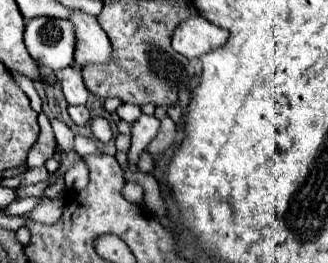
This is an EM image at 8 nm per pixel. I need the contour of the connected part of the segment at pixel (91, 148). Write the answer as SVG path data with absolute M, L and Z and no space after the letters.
M77 134L77 136L73 138L73 148L75 148L75 152L81 154L83 158L99 152L97 140L95 140L95 138L89 138L89 136L81 136L81 134Z

